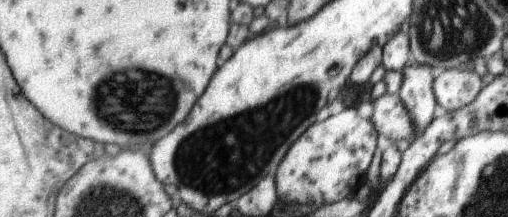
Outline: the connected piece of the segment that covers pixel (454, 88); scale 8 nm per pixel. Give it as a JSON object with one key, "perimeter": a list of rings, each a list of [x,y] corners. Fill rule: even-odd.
{"perimeter":[[[469,66],[444,70],[436,77],[434,85],[437,103],[447,112],[471,105],[483,90],[480,75]]]}

